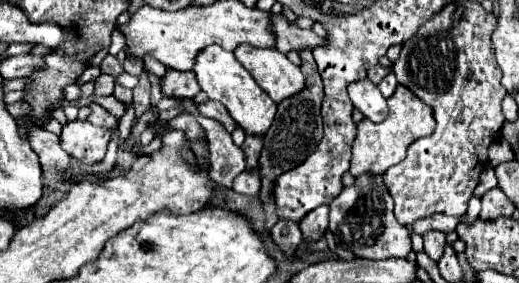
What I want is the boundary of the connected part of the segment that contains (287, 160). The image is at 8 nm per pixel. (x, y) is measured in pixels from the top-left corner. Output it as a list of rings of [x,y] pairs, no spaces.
[[[301,49],[299,51],[301,57],[301,71],[307,77],[307,85],[303,91],[299,91],[297,95],[281,101],[277,105],[277,115],[273,125],[269,127],[269,131],[265,133],[265,145],[259,157],[259,165],[261,165],[261,201],[265,203],[265,217],[267,217],[267,229],[271,229],[279,217],[277,217],[277,203],[275,203],[275,193],[273,193],[273,183],[279,175],[295,169],[297,165],[301,165],[315,149],[315,145],[321,141],[323,137],[323,117],[321,117],[321,103],[323,103],[323,81],[321,75],[317,73],[317,65],[315,59],[311,55],[311,49]]]

